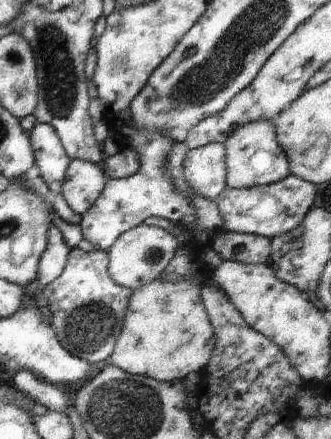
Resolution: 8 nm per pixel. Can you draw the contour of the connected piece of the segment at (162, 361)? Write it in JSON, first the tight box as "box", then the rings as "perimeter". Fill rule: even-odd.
{"box":[109,278,214,382],"perimeter":[[[194,278],[154,280],[132,292],[123,315],[121,334],[117,337],[109,360],[129,374],[148,376],[161,382],[183,379],[188,373],[203,370],[214,349],[214,328],[201,298],[202,284]]]}

